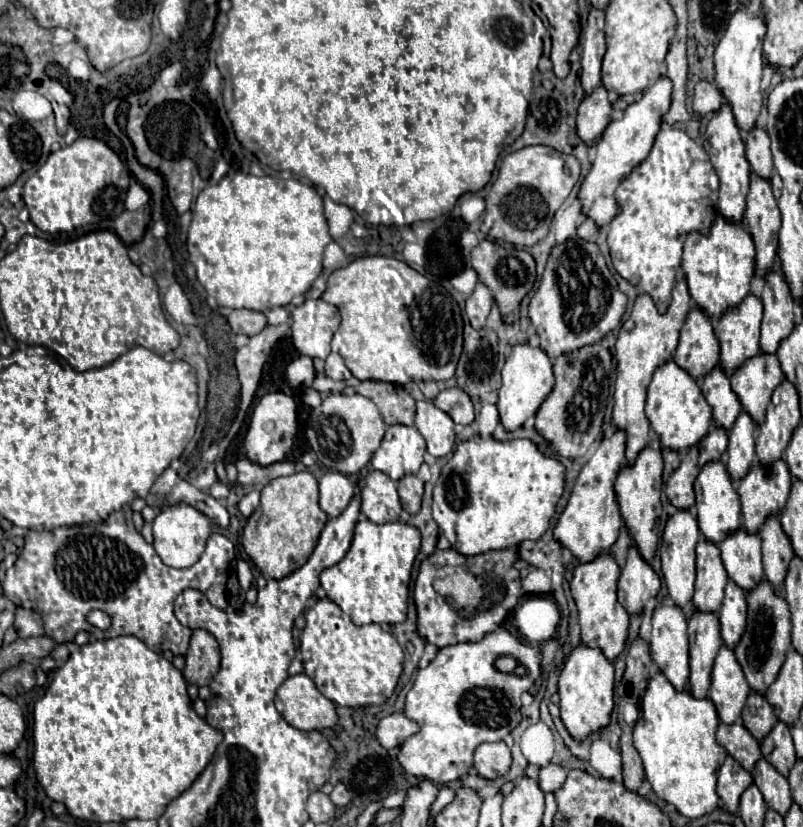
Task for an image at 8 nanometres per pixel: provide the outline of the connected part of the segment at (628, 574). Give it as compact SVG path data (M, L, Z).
M630 545L626 555L626 565L618 579L618 601L628 613L640 613L644 603L654 597L660 589L660 577L644 561L636 545Z

